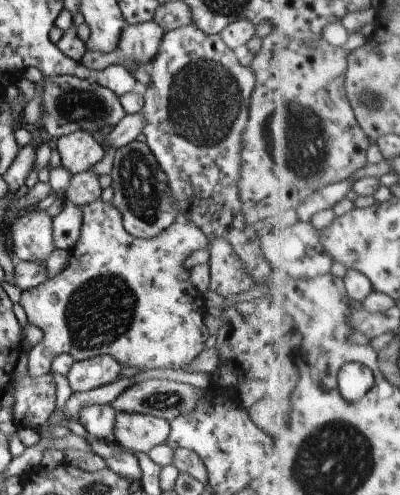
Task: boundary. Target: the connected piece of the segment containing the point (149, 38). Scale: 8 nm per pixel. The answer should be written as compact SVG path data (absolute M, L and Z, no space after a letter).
M154 20L127 25L114 51L100 53L86 50L80 61L86 68L97 71L103 71L108 66L121 65L134 75L136 67L147 68L156 57L164 34Z

